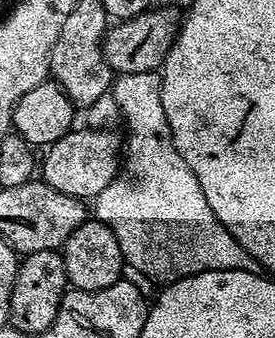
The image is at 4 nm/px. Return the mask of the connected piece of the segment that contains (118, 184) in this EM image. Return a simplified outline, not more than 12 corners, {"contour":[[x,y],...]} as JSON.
{"contour":[[160,72],[110,89],[122,174],[94,197],[123,279],[148,298],[256,272],[174,146]]}

